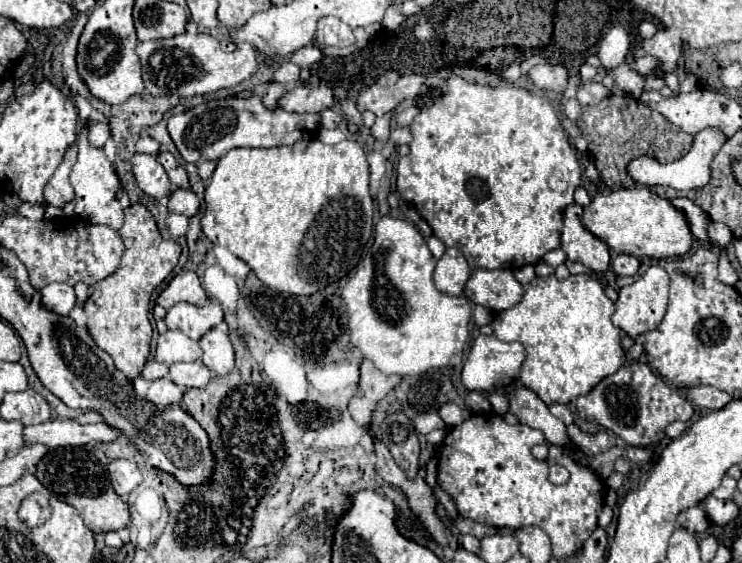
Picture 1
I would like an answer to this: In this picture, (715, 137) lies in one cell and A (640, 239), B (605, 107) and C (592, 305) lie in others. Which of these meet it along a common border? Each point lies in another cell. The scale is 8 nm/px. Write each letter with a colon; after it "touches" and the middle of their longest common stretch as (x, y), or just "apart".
A: touches (643, 185)
B: touches (634, 158)
C: apart

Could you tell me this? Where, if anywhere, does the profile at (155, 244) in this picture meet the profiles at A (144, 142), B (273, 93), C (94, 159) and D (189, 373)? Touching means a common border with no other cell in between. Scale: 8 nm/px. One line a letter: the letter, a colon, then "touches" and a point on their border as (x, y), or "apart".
A: apart
B: apart
C: touches (123, 219)
D: apart

